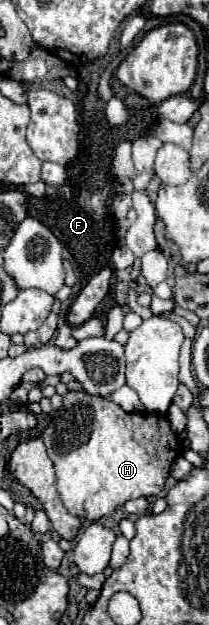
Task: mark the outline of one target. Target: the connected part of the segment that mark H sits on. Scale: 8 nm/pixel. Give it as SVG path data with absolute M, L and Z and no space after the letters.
M85 392L65 394L61 410L55 412L53 420L43 432L43 442L47 446L49 458L53 460L57 474L57 490L61 494L65 508L73 516L79 516L81 520L87 518L91 522L113 514L127 500L141 496L145 498L157 496L165 486L173 460L179 456L179 440L173 434L167 416L159 414L143 416L137 412L125 412L119 404Z

